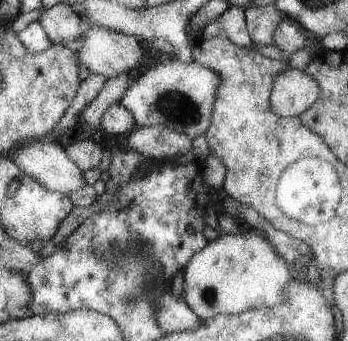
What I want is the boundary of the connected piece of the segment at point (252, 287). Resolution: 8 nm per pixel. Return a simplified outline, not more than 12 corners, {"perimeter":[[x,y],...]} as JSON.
{"perimeter":[[264,232],[221,233],[183,268],[202,321],[276,306],[296,276]]}

